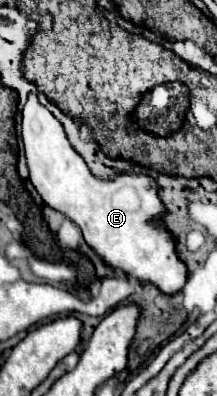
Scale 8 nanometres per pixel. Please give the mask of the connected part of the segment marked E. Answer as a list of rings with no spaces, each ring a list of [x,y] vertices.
[[[36,93],[28,95],[22,109],[22,141],[30,181],[44,203],[68,215],[82,229],[86,243],[110,267],[118,267],[144,283],[154,283],[168,295],[184,287],[186,263],[178,257],[174,233],[164,225],[168,211],[158,197],[156,179],[146,173],[118,173],[114,179],[94,177],[70,145],[62,123],[38,101]]]

